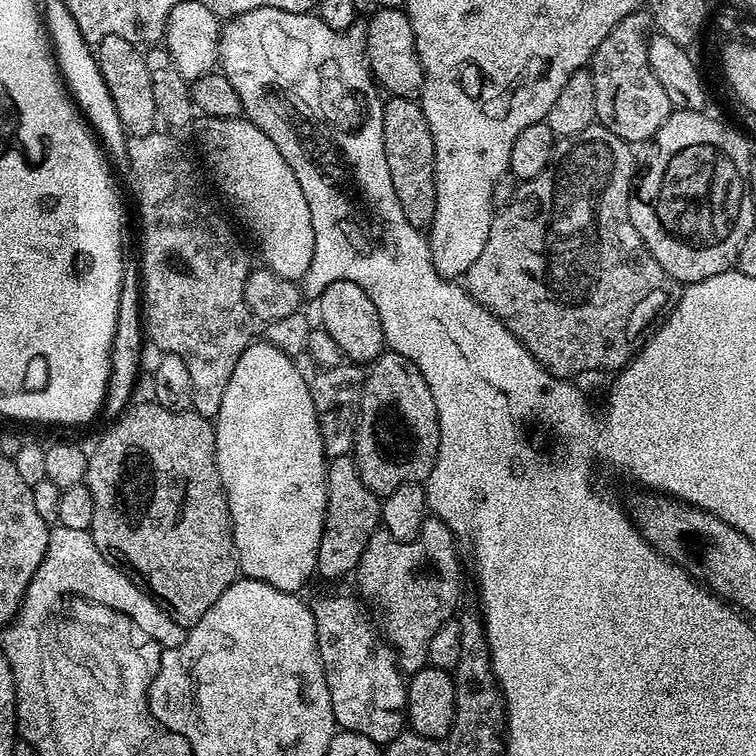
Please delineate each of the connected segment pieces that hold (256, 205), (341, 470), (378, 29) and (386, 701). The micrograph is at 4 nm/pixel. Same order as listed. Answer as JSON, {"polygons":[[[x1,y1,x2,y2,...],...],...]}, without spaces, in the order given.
{"polygons":[[[212,118,207,123,204,152,212,163,212,180,217,190,232,203,233,210,244,219,245,226,260,243,266,268,284,279,303,281,310,266,314,234,306,194,302,194,298,178,294,178,290,166,286,166,286,158,282,158,278,146,246,118]],[[351,455,333,456,328,462,328,509,322,530,322,542,318,542,317,573,328,580,336,580,339,576,351,577,356,571,358,562,362,558,362,550,366,550,366,542,370,542,372,535,381,527,380,506,382,500,372,492,366,482,358,474,358,466]],[[377,7,373,16,366,20,366,46,364,55,368,57,368,71,372,79,389,97,401,96,407,100,416,100,424,85,422,62,418,58,414,30,410,18,403,7]],[[320,592,310,600,310,607,316,619,316,637,337,725,383,746,405,731,408,686,393,645,382,639,377,625,375,628,364,613,363,603,356,594]]]}

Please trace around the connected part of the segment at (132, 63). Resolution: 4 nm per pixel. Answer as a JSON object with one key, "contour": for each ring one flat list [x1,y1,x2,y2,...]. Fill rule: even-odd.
{"contour":[[110,34,110,38,102,38,102,42,95,45,94,51,97,66,101,70,102,78,105,79,107,89,110,90,110,97,114,100,114,106,118,110,118,116,128,136,141,136,157,131,158,117,154,106,154,86,150,86,150,70,146,70,144,52,137,45,126,42,126,38,118,38,118,34]]}

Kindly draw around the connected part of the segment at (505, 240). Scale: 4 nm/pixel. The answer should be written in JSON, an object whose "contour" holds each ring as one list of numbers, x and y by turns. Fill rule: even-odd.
{"contour":[[594,122,586,130,573,136,559,137,546,170,542,170,542,174,534,178,523,181,517,187,510,203,493,215,486,246,482,246,482,254,478,254,478,258,466,274,466,287,471,296,497,316,524,343,526,350,530,350,532,357,547,372,561,378,577,378,576,376,582,375,583,372,615,373,623,368,643,348,644,341,648,339,653,329,680,301,681,285,677,284,674,278,670,278,670,274,666,274,662,266,658,266,658,262,642,242,638,230,634,230,630,222,628,195,632,193,634,183,634,160,632,164,631,151,633,152,633,149,628,141,618,138,618,134,614,134,599,122]]}

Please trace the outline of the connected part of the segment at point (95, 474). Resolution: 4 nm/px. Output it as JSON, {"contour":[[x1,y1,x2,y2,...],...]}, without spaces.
{"contour":[[153,402,150,405,131,405,119,419,111,421,104,432,104,437,96,444,96,449,89,451,88,472,86,483,90,494,94,494,94,522,91,534,94,546,98,546,100,553,105,556,115,568,125,572,141,590,155,602,178,626,190,629,222,598,222,594,238,578,238,565,236,562,236,547,232,537,232,519,226,502,226,494,222,486,222,478,218,474,216,461,216,430,213,421,207,416,199,416,197,412,171,412,163,406]]}

